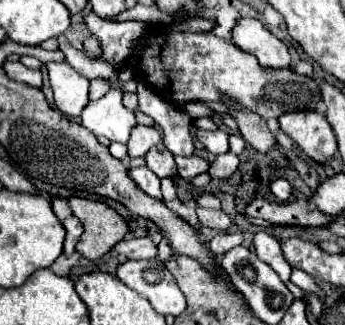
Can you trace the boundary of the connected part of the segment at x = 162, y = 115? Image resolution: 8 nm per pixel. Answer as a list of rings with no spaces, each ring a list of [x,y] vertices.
[[[142,80],[138,82],[138,110],[146,116],[150,116],[162,130],[164,130],[164,146],[174,154],[174,156],[190,156],[194,152],[194,138],[190,132],[192,118],[168,104],[160,94],[152,92]]]

